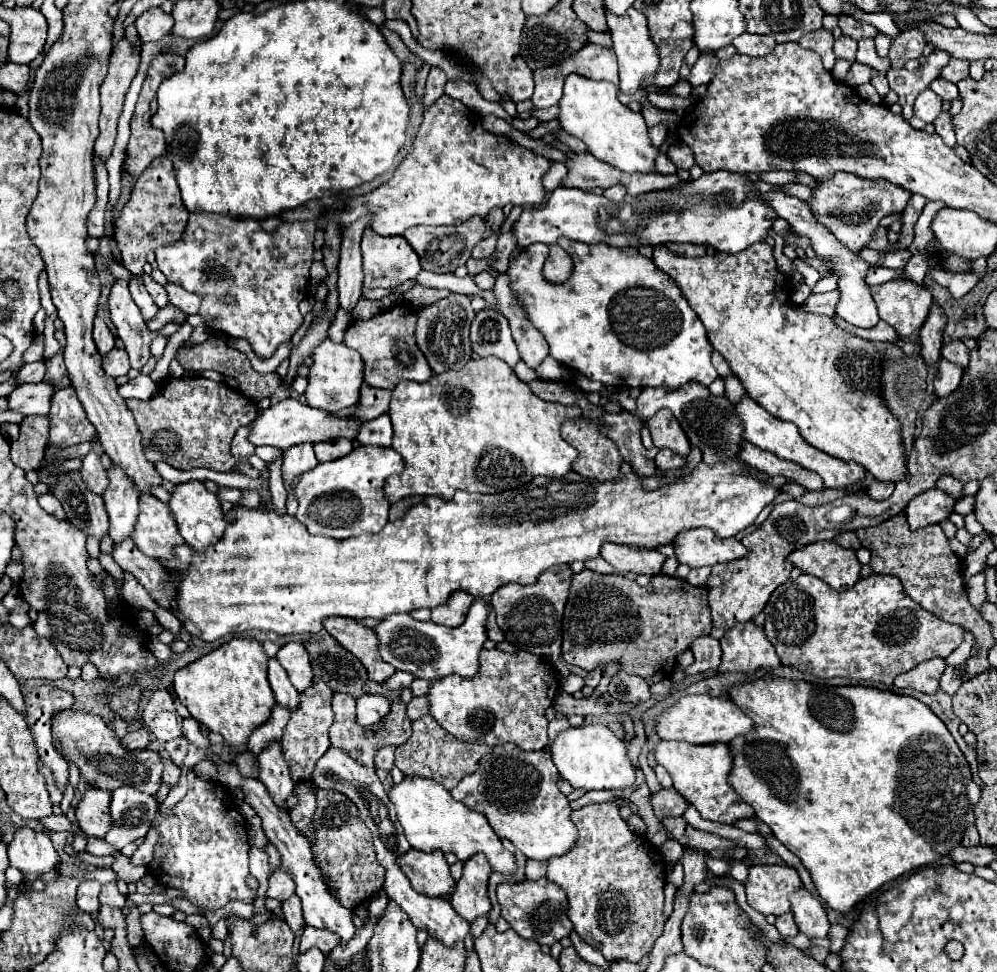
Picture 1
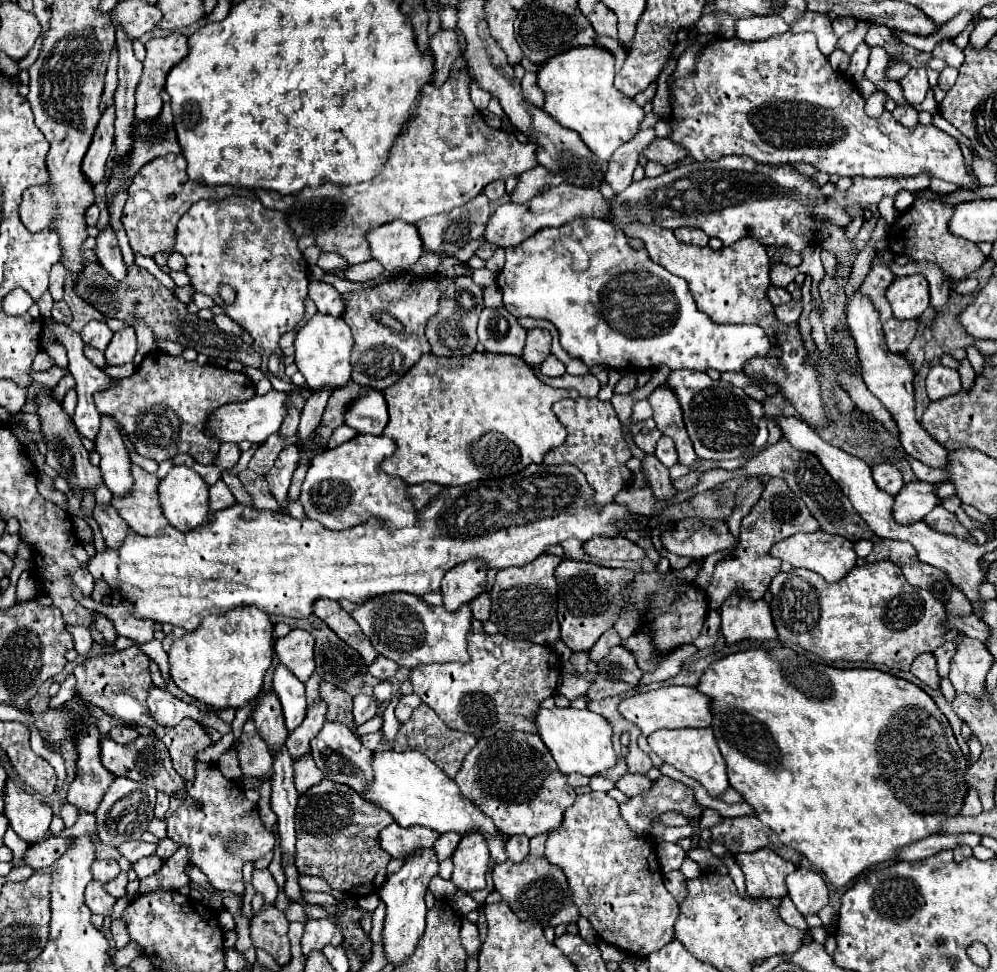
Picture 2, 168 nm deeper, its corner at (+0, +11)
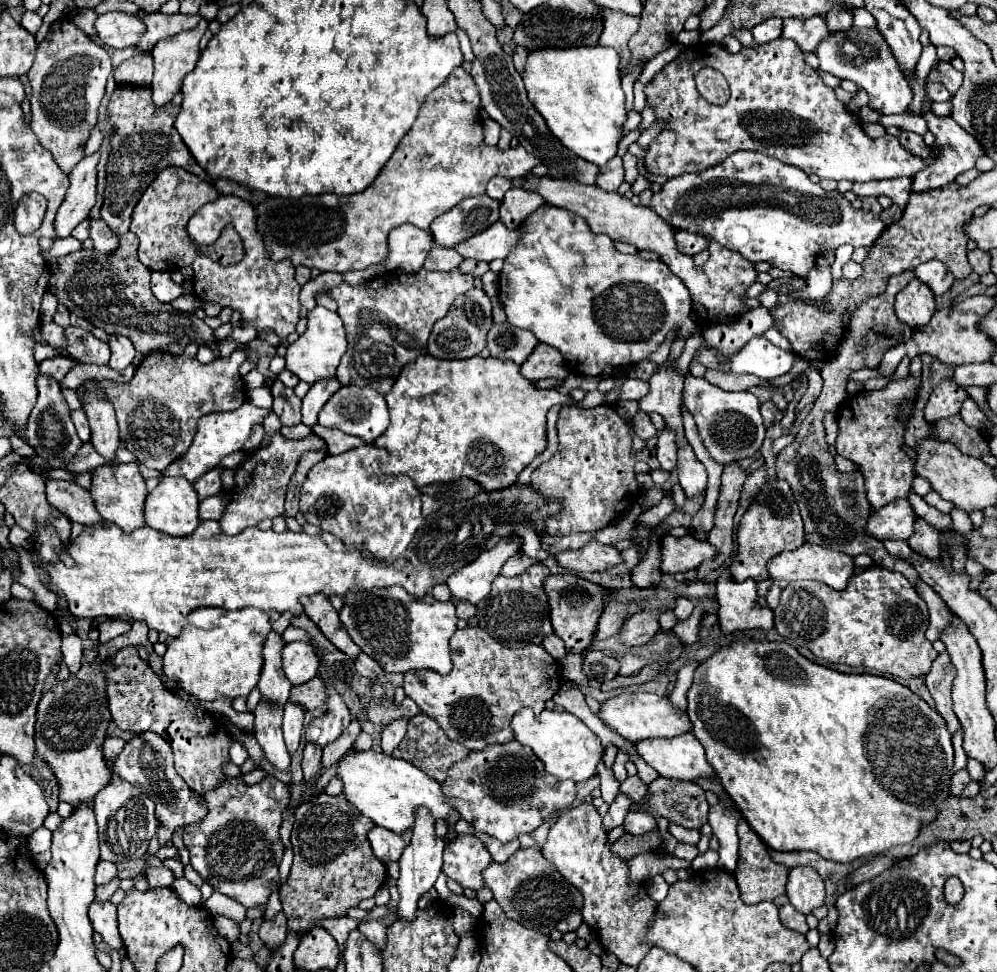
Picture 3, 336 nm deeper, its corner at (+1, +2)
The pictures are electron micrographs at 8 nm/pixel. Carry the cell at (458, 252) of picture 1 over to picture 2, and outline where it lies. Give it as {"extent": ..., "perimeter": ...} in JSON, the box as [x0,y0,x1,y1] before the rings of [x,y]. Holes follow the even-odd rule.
{"extent":[417,194,491,252],"perimeter":[[[485,194],[469,200],[449,214],[435,214],[417,222],[421,240],[427,250],[455,252],[463,244],[483,236],[491,216],[491,202]]]}

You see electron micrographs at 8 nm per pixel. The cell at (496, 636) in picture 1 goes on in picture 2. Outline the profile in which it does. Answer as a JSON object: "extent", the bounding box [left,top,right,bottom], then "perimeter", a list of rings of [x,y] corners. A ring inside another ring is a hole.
{"extent":[469,592,491,622],"perimeter":[[[487,592],[479,594],[475,600],[471,600],[471,602],[469,602],[469,608],[471,608],[473,618],[477,618],[477,620],[481,620],[481,622],[489,620],[489,610],[491,610],[489,594],[487,594]]]}

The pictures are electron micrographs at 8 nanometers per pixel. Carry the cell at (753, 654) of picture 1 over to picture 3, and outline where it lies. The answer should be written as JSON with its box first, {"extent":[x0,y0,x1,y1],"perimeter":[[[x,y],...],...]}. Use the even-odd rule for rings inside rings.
{"extent":[716,573,774,635],"perimeter":[[[722,573],[716,585],[716,597],[720,603],[718,623],[724,635],[746,629],[770,631],[774,627],[774,613],[768,607],[760,607],[756,601],[758,595],[754,581],[748,579],[734,583],[730,573]]]}

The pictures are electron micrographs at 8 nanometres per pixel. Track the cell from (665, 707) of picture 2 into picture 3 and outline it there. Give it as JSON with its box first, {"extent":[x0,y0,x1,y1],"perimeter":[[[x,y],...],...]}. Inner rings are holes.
{"extent":[600,693,692,743],"perimeter":[[[622,693],[600,707],[600,719],[612,727],[624,739],[636,743],[652,737],[676,737],[692,731],[692,723],[686,711],[672,705],[670,697],[660,697],[654,693]]]}

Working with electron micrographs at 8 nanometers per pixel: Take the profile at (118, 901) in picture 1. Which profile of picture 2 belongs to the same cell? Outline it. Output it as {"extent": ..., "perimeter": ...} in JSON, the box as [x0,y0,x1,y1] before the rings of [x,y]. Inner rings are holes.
{"extent":[93,860,119,882],"perimeter":[[[95,860],[93,862],[93,878],[99,882],[109,882],[119,874],[117,860]]]}

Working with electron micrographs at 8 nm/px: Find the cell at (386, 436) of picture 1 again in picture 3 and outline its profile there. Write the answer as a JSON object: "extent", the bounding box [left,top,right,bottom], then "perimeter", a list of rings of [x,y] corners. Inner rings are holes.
{"extent":[318,387,390,443],"perimeter":[[[342,387],[336,395],[332,395],[332,399],[320,411],[318,423],[322,427],[340,429],[348,435],[360,437],[366,443],[374,443],[386,431],[390,419],[382,395],[376,395],[376,391],[368,391],[368,387]]]}

